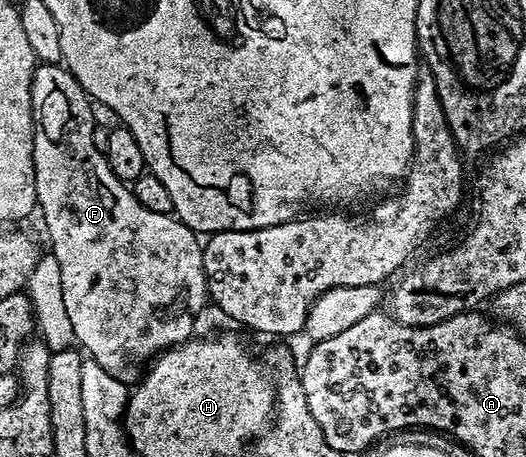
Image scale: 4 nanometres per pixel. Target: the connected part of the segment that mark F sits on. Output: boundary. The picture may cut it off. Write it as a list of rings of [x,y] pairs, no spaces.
[[[35,65],[30,89],[30,103],[34,117],[34,179],[38,197],[37,209],[40,214],[42,210],[42,218],[46,221],[46,234],[50,237],[51,251],[49,250],[49,253],[53,257],[54,264],[60,268],[60,281],[64,287],[64,309],[68,311],[68,320],[72,320],[75,343],[85,351],[90,360],[95,361],[100,368],[106,369],[109,376],[127,384],[134,384],[141,379],[147,363],[164,351],[173,350],[175,346],[181,346],[183,342],[188,342],[195,337],[194,325],[198,322],[197,314],[205,306],[208,306],[206,273],[202,259],[203,243],[200,241],[199,235],[188,229],[174,214],[148,212],[148,208],[144,208],[144,204],[140,204],[140,200],[136,200],[133,189],[127,183],[119,180],[112,172],[112,168],[108,168],[105,153],[98,150],[94,143],[96,127],[89,108],[90,102],[91,97],[87,94],[86,89],[75,80],[65,65]]]

